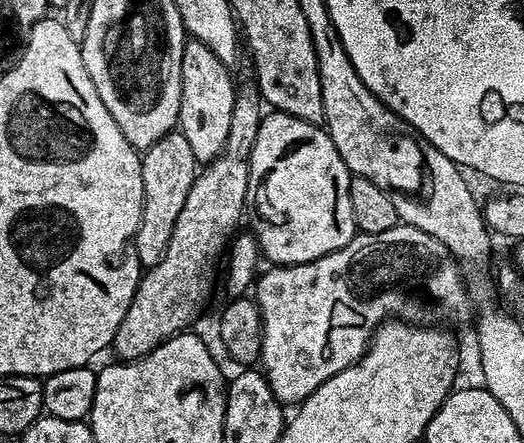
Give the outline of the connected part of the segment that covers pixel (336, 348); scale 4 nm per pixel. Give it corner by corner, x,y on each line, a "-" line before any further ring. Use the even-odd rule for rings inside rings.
398,225
387,229
387,233
375,233
374,235
362,235
360,233
353,236
353,240
338,251
327,253
315,261
306,263
291,263
288,265
273,265
268,268
270,271
262,270
255,283
255,298
257,308
261,311
261,358
260,366
263,368
265,380
269,382
269,388
275,393
275,397
283,405
299,405
311,392
319,389
323,381
335,377
343,369
347,369
352,363
357,363
365,355
369,346
369,340
373,338
373,332
386,321
397,320
410,325
449,325
445,323
465,323
471,319
471,300
467,290
466,280
461,280
462,264
435,237
423,233
414,227

